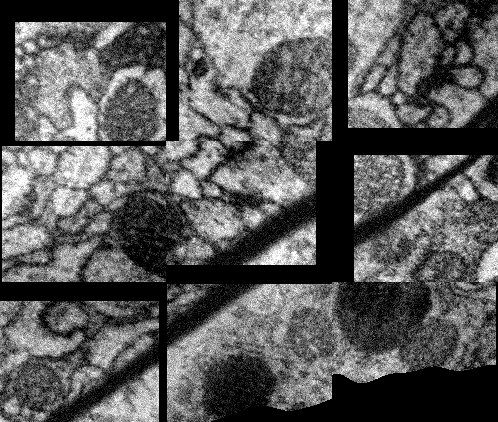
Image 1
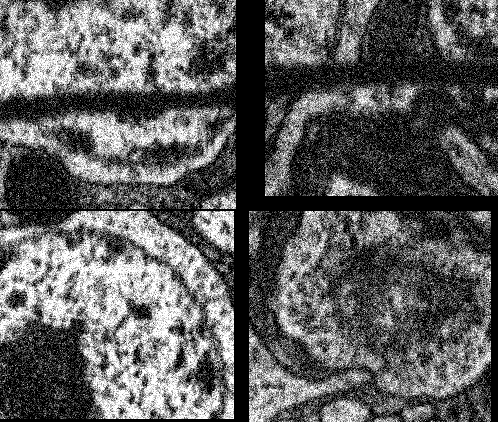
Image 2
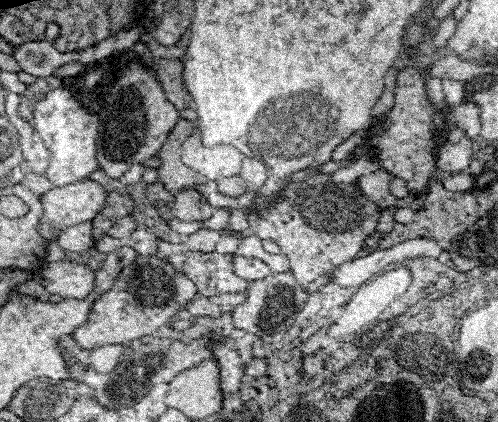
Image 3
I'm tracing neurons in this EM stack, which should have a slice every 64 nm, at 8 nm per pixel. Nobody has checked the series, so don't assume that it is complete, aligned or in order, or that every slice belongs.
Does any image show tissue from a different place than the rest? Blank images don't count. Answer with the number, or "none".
2

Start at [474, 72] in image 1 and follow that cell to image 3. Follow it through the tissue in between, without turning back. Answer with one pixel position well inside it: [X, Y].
[468, 115]

